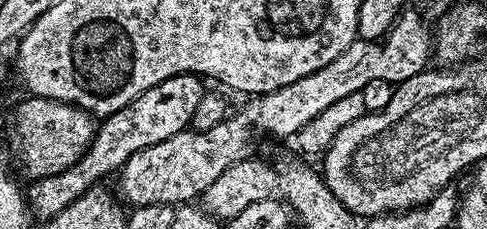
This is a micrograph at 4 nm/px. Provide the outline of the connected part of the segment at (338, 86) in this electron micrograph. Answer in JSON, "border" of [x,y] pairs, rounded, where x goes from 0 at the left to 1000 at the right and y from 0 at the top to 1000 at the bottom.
{"border":[[[817,79],[809,96],[786,183],[727,166],[725,192],[704,214],[704,231],[696,231],[696,249],[688,249],[680,284],[663,284],[663,301],[630,319],[630,336],[614,336],[614,354],[581,371],[581,389],[565,389],[546,415],[517,419],[497,485],[480,480],[450,546],[441,546],[441,563],[382,563],[343,598],[343,616],[326,616],[326,633],[310,633],[277,668],[244,751],[251,852],[246,865],[259,891],[265,882],[267,908],[320,886],[394,891],[419,852],[433,790],[441,790],[441,773],[450,773],[458,738],[513,690],[526,664],[520,655],[526,651],[528,620],[542,590],[563,590],[569,607],[585,607],[591,590],[608,598],[676,459],[686,459],[688,441],[698,441],[715,410],[739,402],[745,371],[756,371],[772,345],[813,371],[852,336],[883,288],[885,245],[893,223],[893,153],[883,105],[879,118],[869,87],[832,79]]]}

